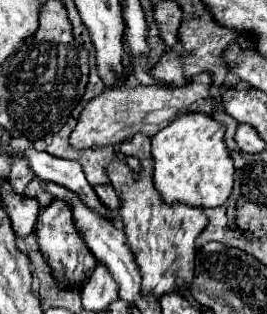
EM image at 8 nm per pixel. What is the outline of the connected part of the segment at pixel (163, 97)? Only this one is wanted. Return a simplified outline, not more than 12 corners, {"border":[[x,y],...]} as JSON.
{"border":[[210,75],[186,87],[122,85],[90,99],[76,149],[154,135],[178,115],[210,115]]}

